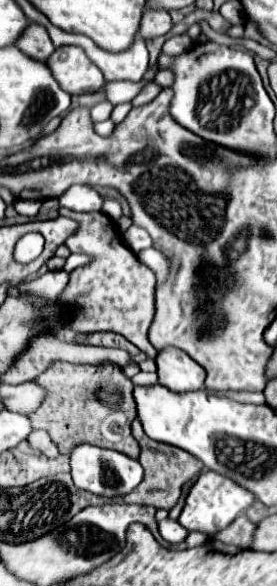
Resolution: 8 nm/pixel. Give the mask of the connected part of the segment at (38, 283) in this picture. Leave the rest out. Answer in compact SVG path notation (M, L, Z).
M61 269L61 271L47 271L39 279L19 285L19 289L33 291L33 293L45 295L45 299L51 299L51 297L59 297L63 293L63 289L67 287L67 283L69 283L69 273Z

